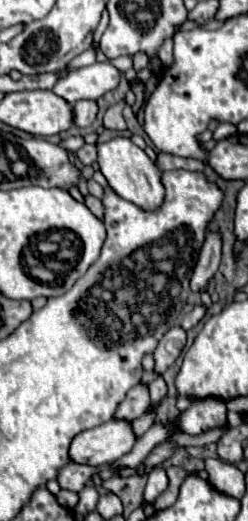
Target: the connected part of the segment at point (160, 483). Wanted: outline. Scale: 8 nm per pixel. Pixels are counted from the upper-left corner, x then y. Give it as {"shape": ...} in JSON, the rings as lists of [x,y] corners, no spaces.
{"shape":[[[156,467],[156,469],[148,475],[148,485],[146,485],[146,491],[144,491],[144,499],[152,503],[166,487],[168,487],[166,471],[160,469],[160,467]]]}

